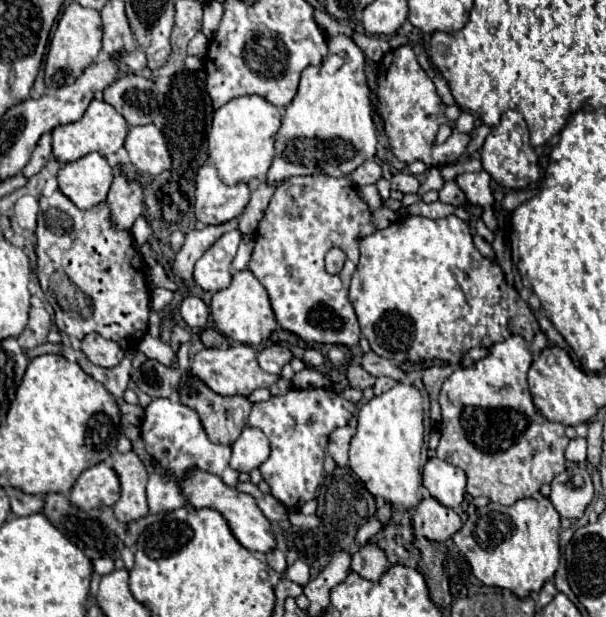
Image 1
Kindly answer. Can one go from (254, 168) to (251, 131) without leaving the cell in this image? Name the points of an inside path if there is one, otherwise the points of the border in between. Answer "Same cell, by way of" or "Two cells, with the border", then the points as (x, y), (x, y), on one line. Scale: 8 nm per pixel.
Same cell, by way of (252, 150)

